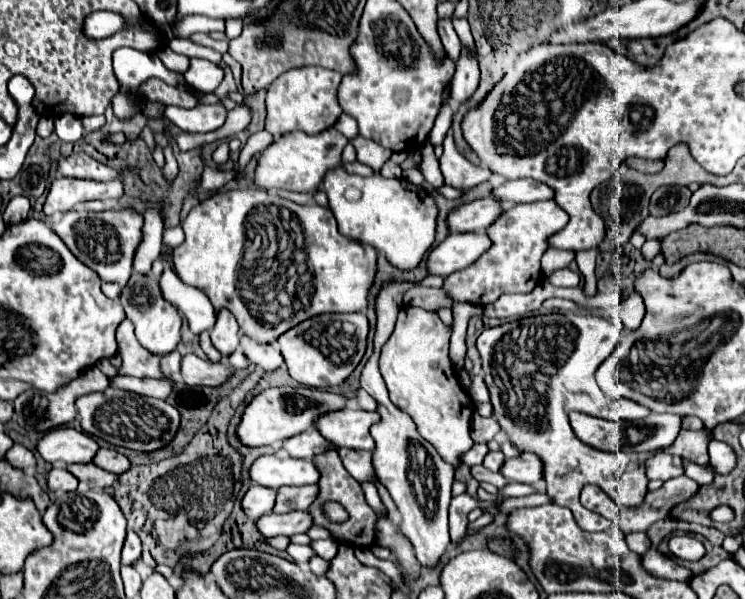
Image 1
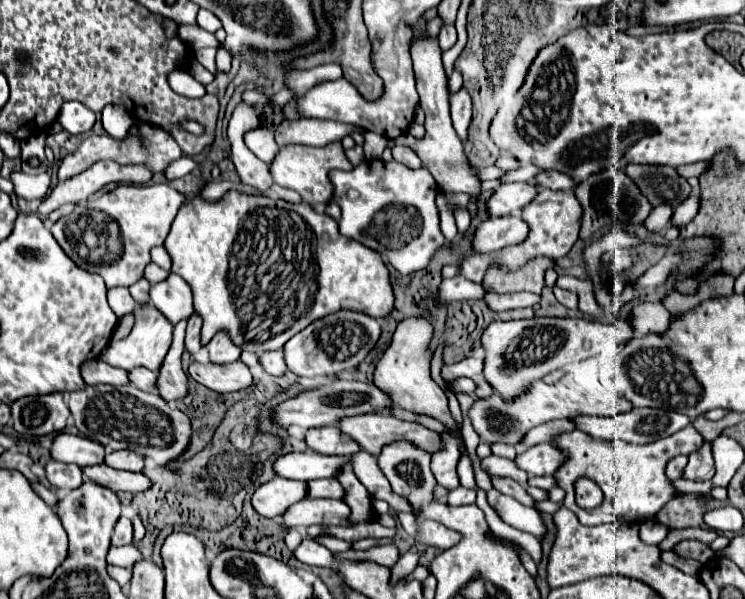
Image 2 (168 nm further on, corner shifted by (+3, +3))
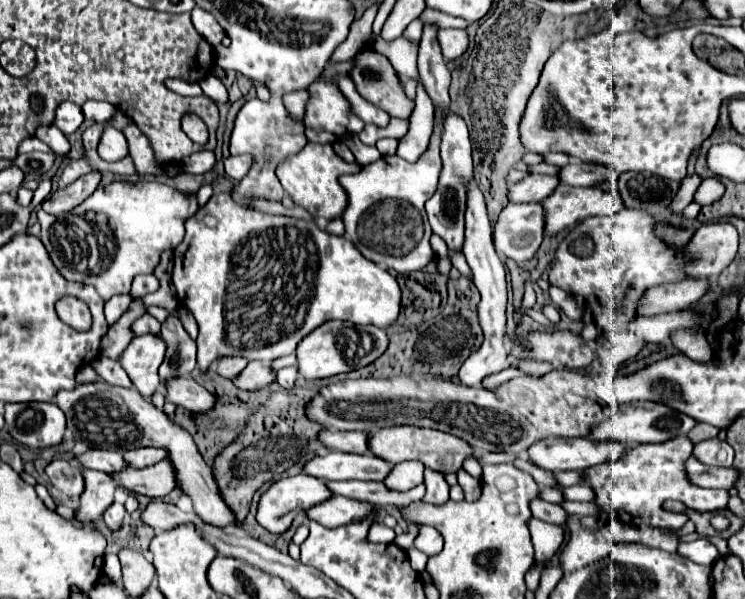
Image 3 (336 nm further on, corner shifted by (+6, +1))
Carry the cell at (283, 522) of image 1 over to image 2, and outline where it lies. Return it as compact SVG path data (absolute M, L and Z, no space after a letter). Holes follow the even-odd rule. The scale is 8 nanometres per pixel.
M303 499L283 515L285 527L343 525L349 517L349 505L339 499Z

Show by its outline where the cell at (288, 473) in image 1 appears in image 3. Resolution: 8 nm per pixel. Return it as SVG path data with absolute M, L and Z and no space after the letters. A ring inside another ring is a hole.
M330 451L304 463L302 471L322 481L346 481L346 479L382 481L384 475L388 475L390 465L384 463L382 459L376 459L372 453L352 455Z

